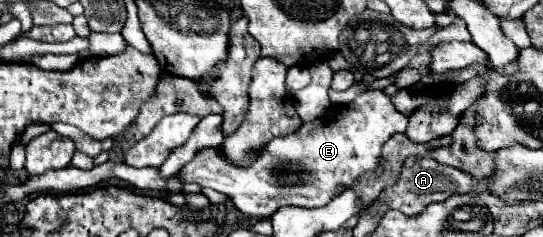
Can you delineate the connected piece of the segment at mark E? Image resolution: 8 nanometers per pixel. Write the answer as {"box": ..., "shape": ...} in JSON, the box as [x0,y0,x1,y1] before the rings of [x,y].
{"box":[176,90,408,218],"shape":[[[368,90],[352,102],[330,110],[324,118],[302,124],[294,134],[274,138],[248,168],[232,166],[218,150],[204,148],[176,176],[226,194],[242,214],[254,218],[268,218],[282,206],[318,208],[332,200],[338,184],[352,186],[364,172],[376,170],[384,142],[392,134],[406,132],[406,126],[408,116],[392,106],[384,90]]]}

